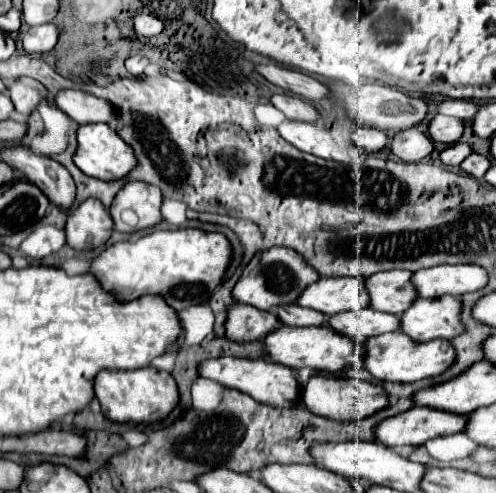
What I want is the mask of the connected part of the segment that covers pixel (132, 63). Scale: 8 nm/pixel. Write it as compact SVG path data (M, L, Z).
M130 56L130 58L126 60L126 68L128 68L128 72L134 74L134 76L142 76L148 64L150 64L150 60L148 60L146 56Z

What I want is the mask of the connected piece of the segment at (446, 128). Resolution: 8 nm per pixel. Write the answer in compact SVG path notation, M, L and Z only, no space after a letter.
M436 114L428 124L428 136L434 142L442 142L442 144L456 144L458 138L462 136L462 130L464 130L462 120L442 114Z

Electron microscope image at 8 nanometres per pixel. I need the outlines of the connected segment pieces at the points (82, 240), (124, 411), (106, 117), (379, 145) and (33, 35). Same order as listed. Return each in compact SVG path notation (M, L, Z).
M88 198L74 210L70 210L66 220L66 242L76 248L96 248L102 246L112 232L112 218L98 198Z
M152 366L136 370L102 370L94 378L94 396L102 406L102 414L114 422L156 422L166 418L178 404L178 388L170 372Z
M60 90L54 96L54 102L64 114L68 114L78 124L88 124L88 122L108 124L114 118L112 104L82 90Z
M356 128L352 132L352 142L364 152L378 152L386 146L386 134L378 128Z
M50 22L50 24L40 24L40 26L32 26L24 36L24 50L28 54L44 54L50 52L56 46L58 40L58 28Z

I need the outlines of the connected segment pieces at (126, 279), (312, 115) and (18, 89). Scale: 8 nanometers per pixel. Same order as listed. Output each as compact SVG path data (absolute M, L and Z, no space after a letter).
M198 228L152 230L136 242L122 240L104 248L92 260L90 272L100 286L120 302L130 302L144 294L160 294L166 304L178 312L210 298L220 284L230 258L232 250L224 234L202 232Z
M274 94L270 98L270 102L282 110L286 114L286 118L290 120L302 120L302 122L316 122L318 120L318 112L314 110L314 106L298 96L288 96L288 94Z
M18 78L12 84L8 84L8 96L12 98L16 110L28 116L38 106L38 102L42 102L48 96L48 92L40 82L32 78Z

